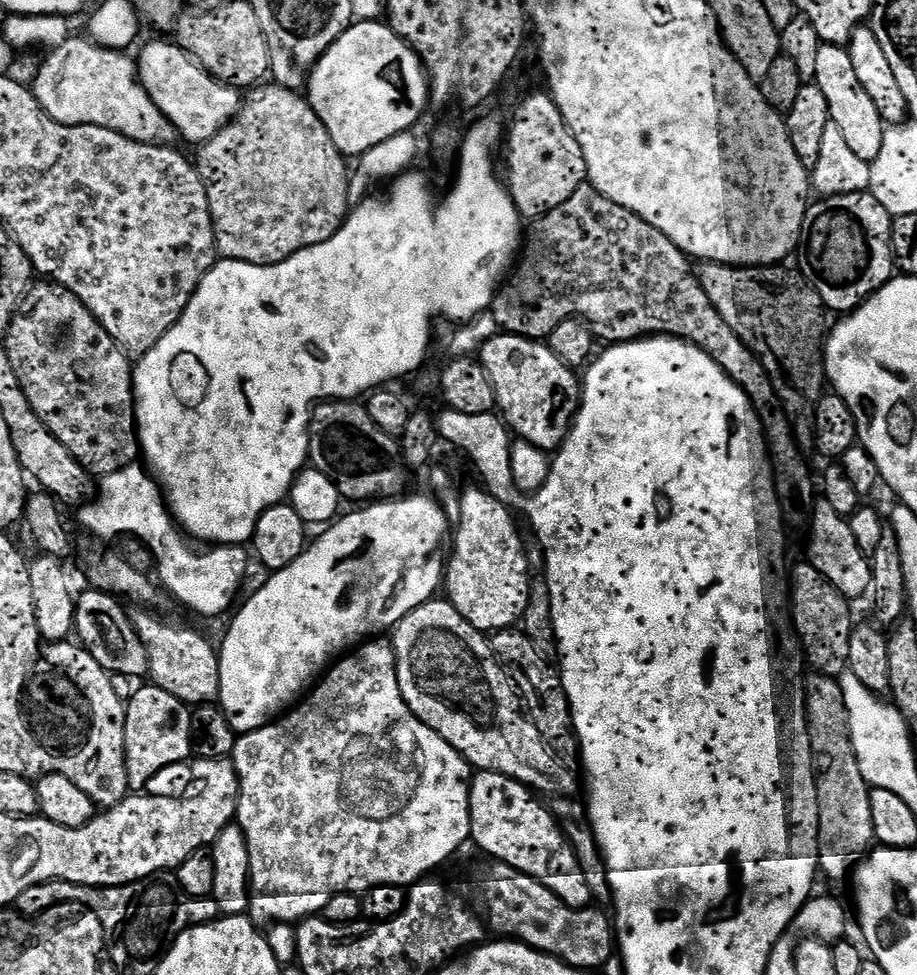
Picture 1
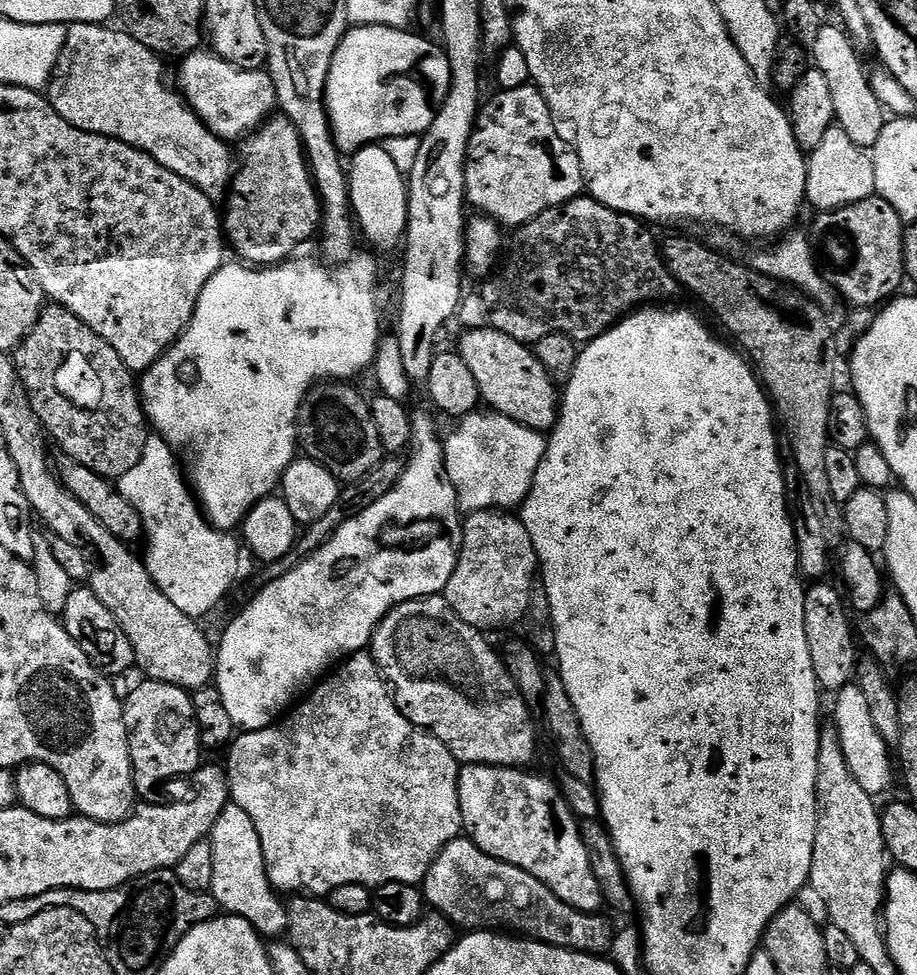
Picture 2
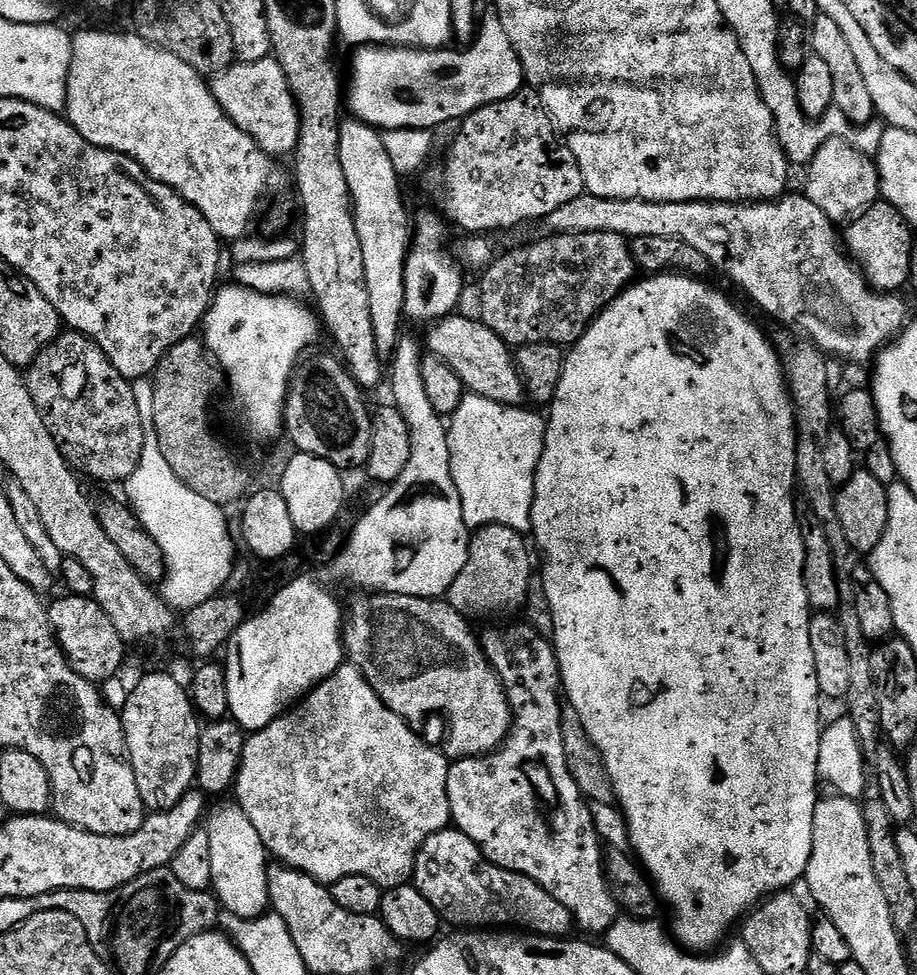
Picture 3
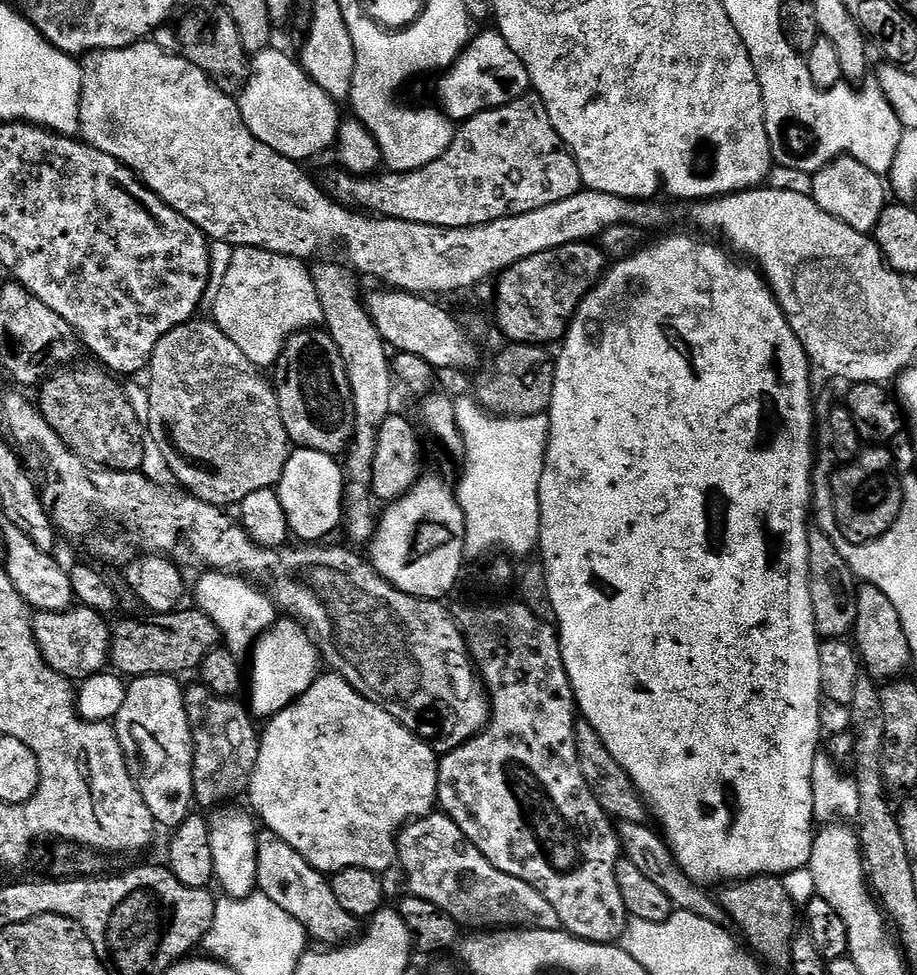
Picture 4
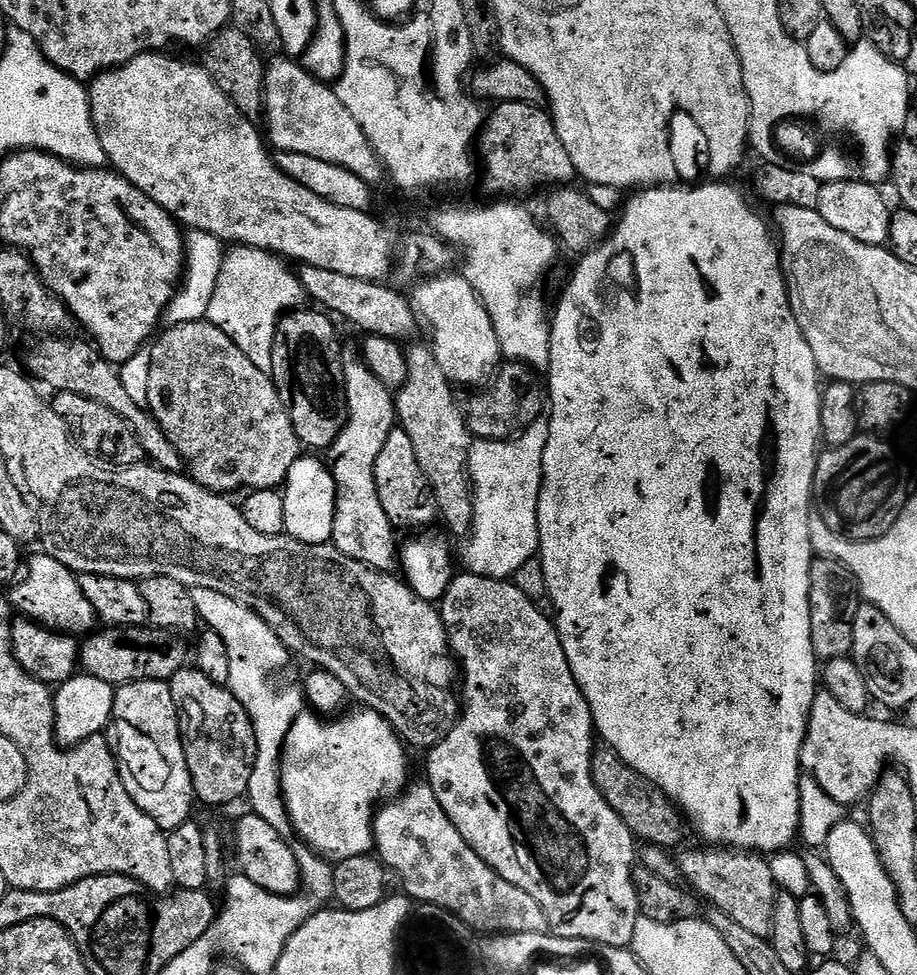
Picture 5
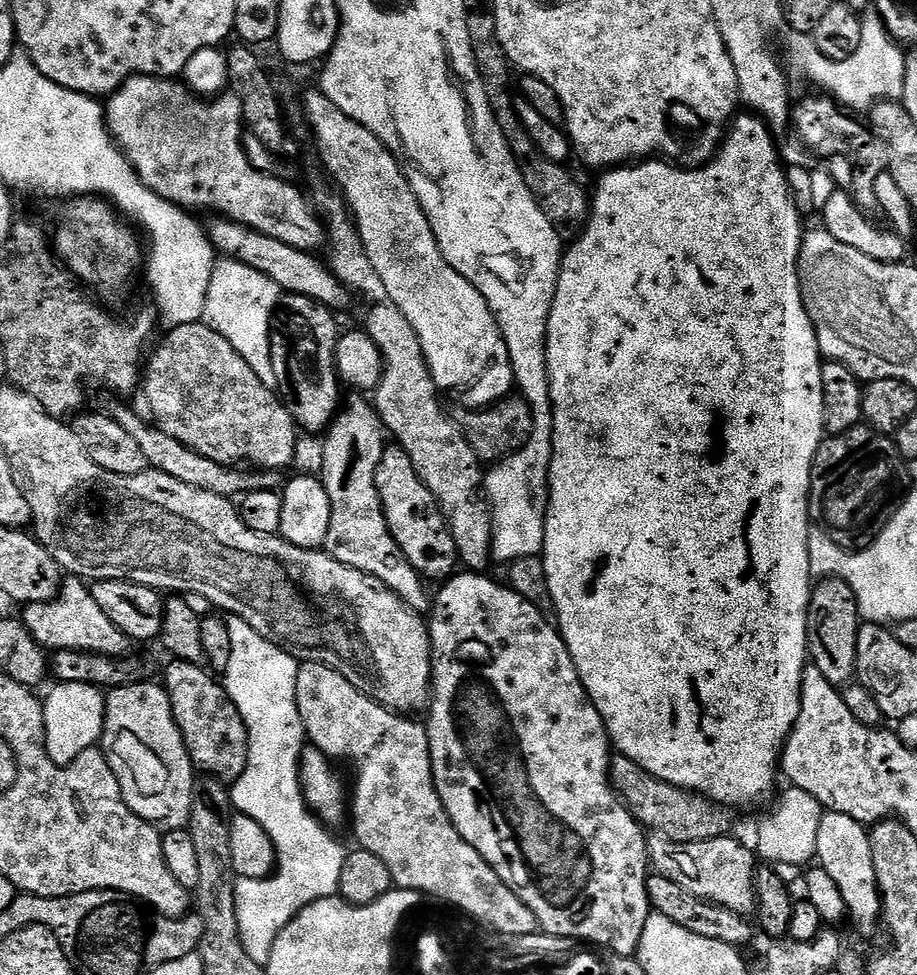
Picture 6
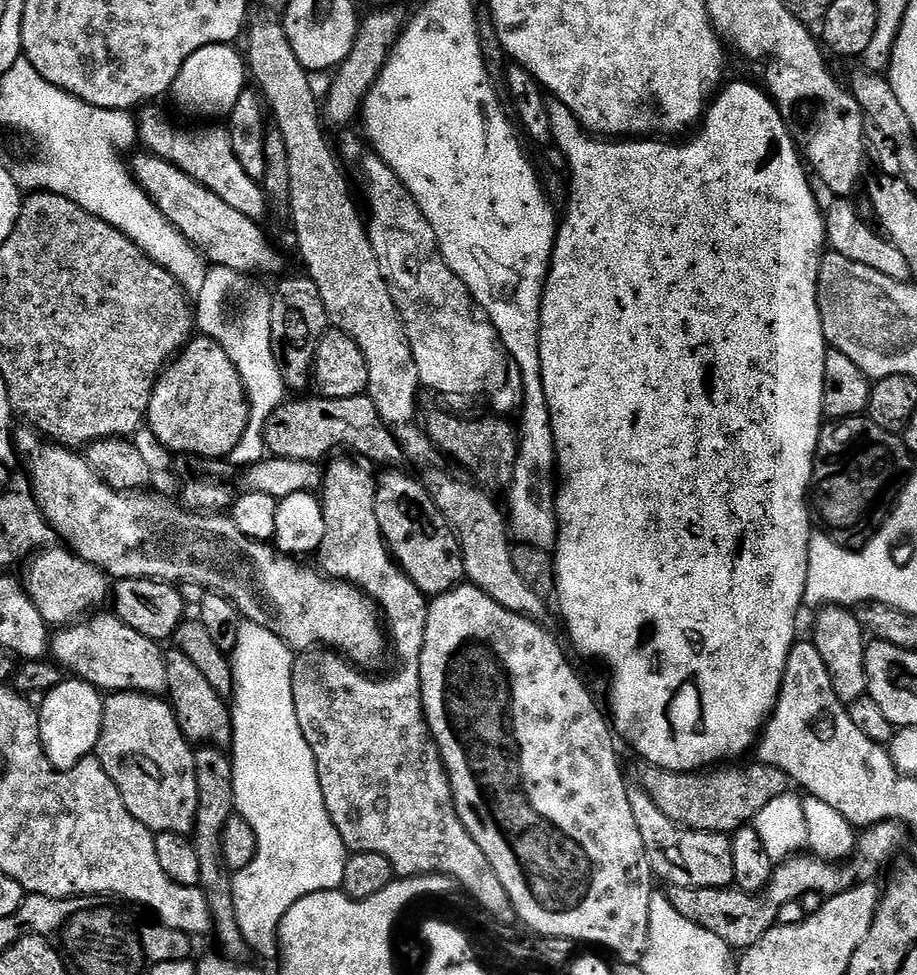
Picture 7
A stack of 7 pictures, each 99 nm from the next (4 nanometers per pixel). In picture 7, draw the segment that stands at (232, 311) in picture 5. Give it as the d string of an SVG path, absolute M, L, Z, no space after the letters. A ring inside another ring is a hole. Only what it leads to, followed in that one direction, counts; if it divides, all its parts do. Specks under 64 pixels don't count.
M211 265L202 286L201 293L196 297L195 327L197 331L219 342L226 351L227 357L235 364L239 376L243 379L243 388L247 392L248 426L238 446L231 451L228 462L233 469L243 470L267 457L265 446L265 424L274 410L282 406L286 399L286 385L282 378L280 362L273 354L273 340L270 334L270 306L252 304L242 314L228 314L228 302L239 280L238 274L225 267Z

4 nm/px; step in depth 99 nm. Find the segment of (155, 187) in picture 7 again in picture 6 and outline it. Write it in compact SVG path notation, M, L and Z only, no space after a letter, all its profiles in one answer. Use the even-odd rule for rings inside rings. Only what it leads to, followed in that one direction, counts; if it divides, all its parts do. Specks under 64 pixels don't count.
M223 218L213 219L213 224L207 225L206 231L210 242L216 247L221 257L228 257L253 267L266 278L273 279L281 293L310 298L322 306L339 310L354 300L353 293L345 288L344 283L328 267L319 255L303 252L294 246L286 246L286 242L278 242L278 238L270 238L253 228L242 226L233 220Z

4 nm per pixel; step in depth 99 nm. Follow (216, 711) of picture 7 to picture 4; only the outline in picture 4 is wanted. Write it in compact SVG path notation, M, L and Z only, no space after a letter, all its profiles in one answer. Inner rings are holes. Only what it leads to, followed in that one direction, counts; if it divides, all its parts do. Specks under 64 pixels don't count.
M199 682L184 688L184 705L192 731L192 799L199 807L201 804L208 808L204 810L215 810L235 801L232 800L235 796L243 797L254 774L261 729L249 709L240 702L214 694Z

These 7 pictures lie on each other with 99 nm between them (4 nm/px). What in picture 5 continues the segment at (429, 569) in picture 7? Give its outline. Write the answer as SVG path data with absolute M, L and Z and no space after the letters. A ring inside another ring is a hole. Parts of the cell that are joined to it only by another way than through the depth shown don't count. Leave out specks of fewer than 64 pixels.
M399 426L394 427L390 430L390 435L386 437L386 443L382 445L382 454L378 454L378 462L374 466L374 482L378 486L378 502L382 502L382 510L386 510L386 518L390 523L392 523L393 529L401 530L400 528L420 528L416 530L424 530L429 526L435 525L432 523L437 523L438 513L435 503L427 502L428 504L424 504L424 499L426 501L429 499L430 489L428 483L426 482L426 478L422 474L422 466L418 466L418 454L414 454L414 445L410 442L410 434L406 434L406 430L404 428Z

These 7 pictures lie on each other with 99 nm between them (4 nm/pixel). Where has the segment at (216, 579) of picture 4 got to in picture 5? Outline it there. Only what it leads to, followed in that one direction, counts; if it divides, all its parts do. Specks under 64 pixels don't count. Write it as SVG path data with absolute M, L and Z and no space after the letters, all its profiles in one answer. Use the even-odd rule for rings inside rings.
M193 588L194 610L198 610L201 621L211 631L218 633L222 642L226 642L226 650L230 650L230 678L226 687L242 702L246 714L250 714L250 722L254 726L254 734L258 742L256 761L254 762L254 774L250 774L250 786L248 787L247 803L252 803L251 811L270 822L276 830L287 833L290 825L288 811L284 805L284 797L280 795L280 758L284 755L284 739L290 734L290 726L294 726L300 713L305 711L306 701L299 683L280 684L276 675L288 664L290 653L288 647L281 642L278 634L266 626L266 622L254 610L250 610L245 604L234 602L234 598L226 598L226 594L218 594L218 590L206 590L205 588Z

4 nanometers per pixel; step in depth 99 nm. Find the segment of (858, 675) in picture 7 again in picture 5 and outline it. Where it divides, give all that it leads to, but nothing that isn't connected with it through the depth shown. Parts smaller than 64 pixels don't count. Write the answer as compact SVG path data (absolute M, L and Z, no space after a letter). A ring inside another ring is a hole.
M813 559L810 566L810 594L808 597L810 598L810 638L817 661L827 662L843 656L851 657L852 643L854 642L854 614L858 614L862 603L860 590L856 586L852 571L838 560Z

